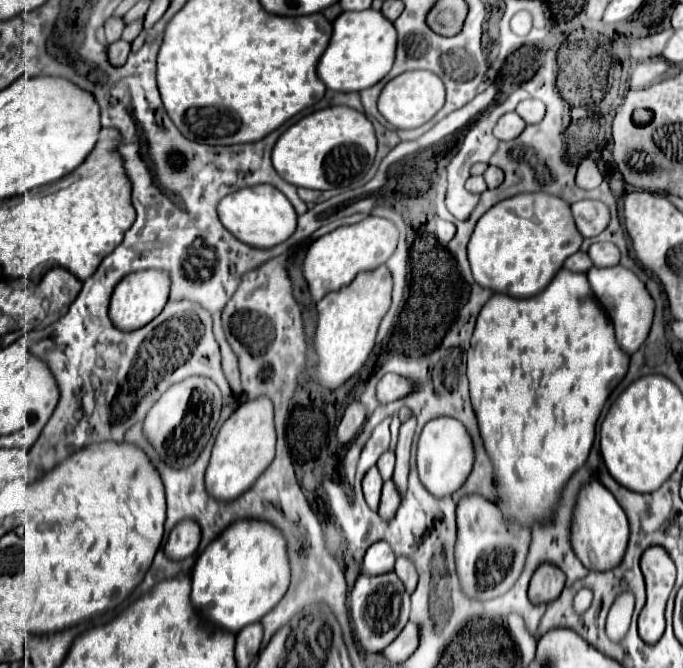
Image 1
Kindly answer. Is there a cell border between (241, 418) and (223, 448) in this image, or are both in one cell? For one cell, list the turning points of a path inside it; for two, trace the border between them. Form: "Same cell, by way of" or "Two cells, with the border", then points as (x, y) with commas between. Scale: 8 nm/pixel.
Same cell, by way of (224, 448)

